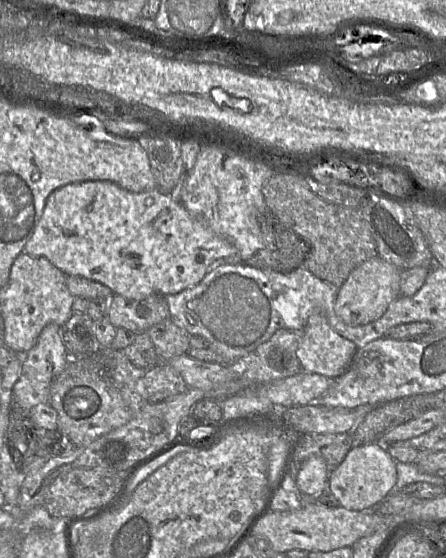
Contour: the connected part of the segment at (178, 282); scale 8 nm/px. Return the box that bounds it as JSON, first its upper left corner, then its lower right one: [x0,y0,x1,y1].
[24,181,237,300]

